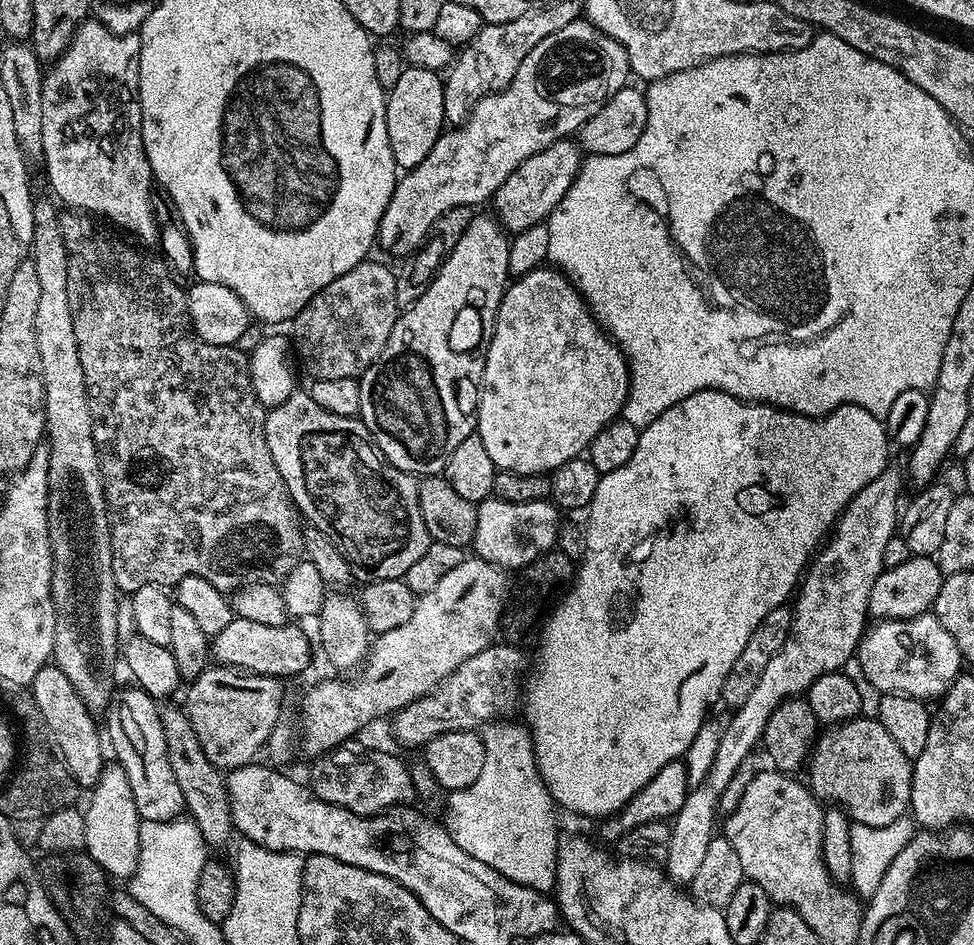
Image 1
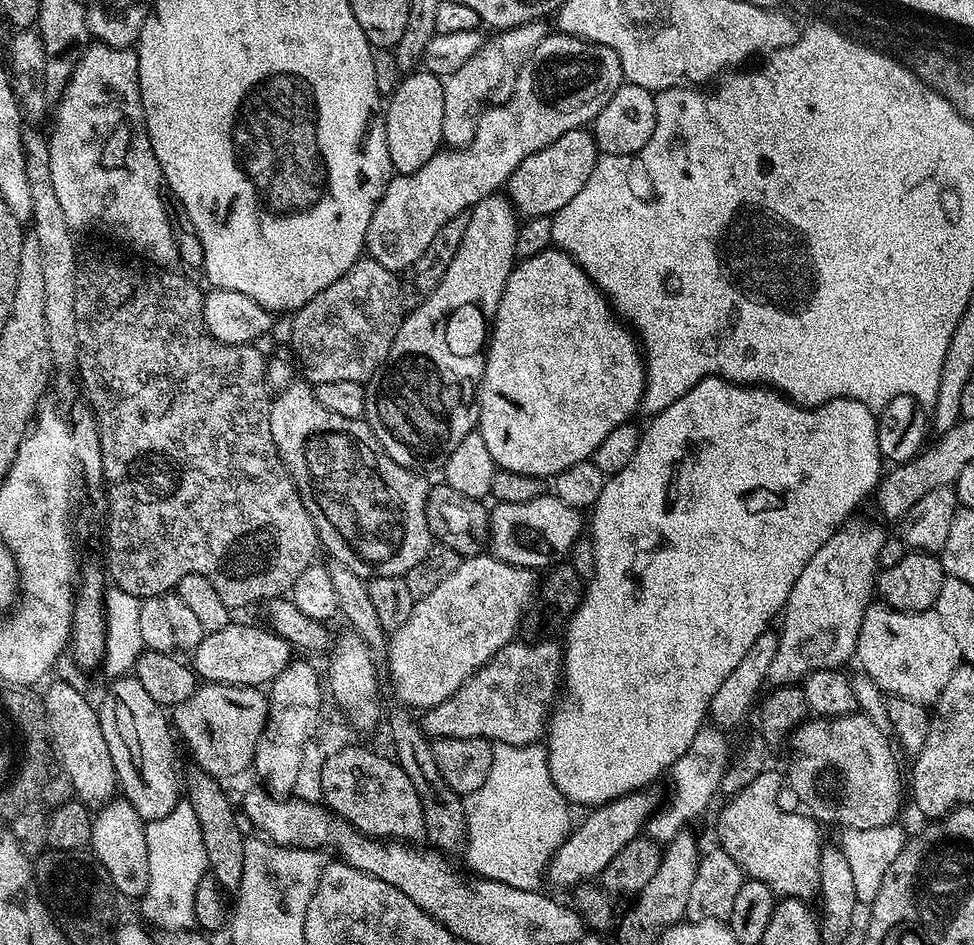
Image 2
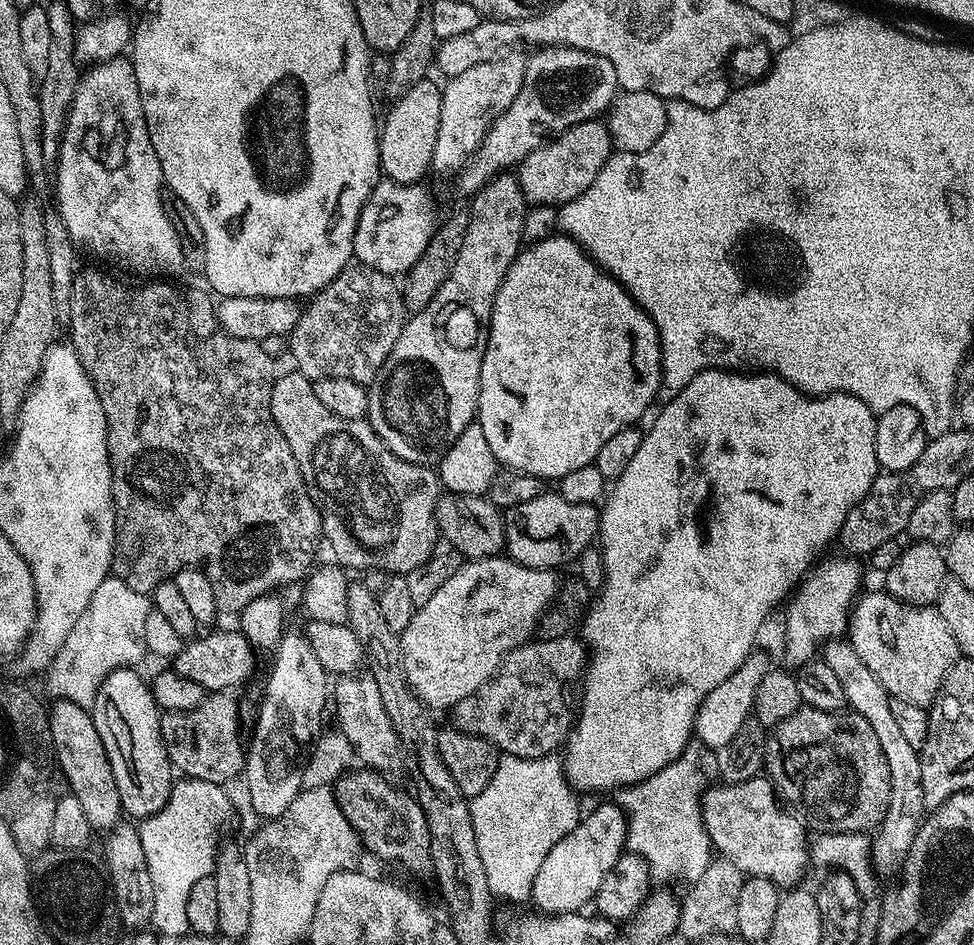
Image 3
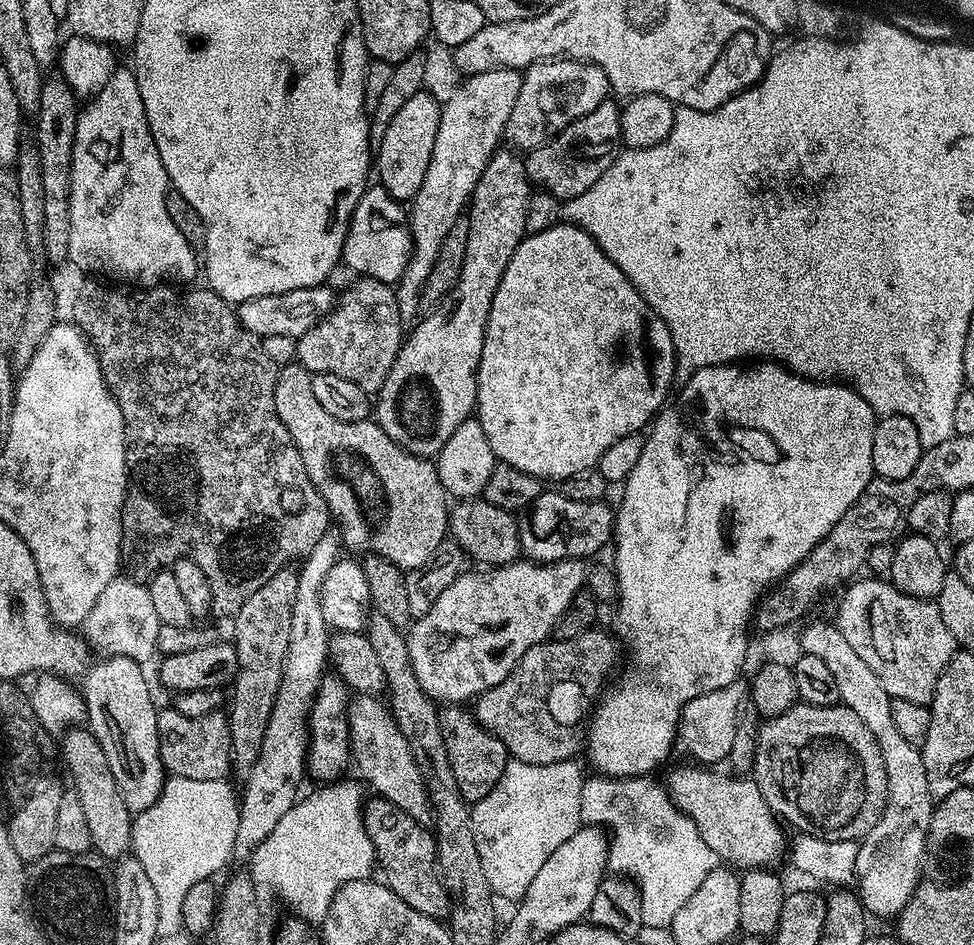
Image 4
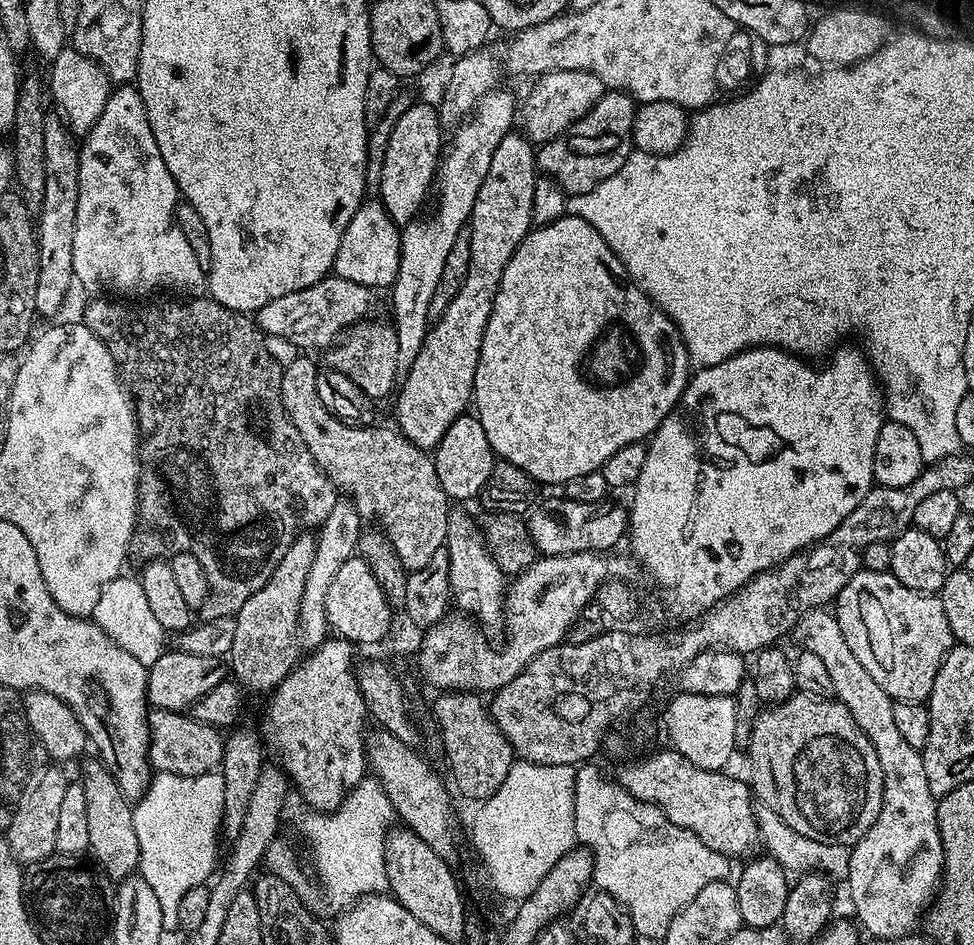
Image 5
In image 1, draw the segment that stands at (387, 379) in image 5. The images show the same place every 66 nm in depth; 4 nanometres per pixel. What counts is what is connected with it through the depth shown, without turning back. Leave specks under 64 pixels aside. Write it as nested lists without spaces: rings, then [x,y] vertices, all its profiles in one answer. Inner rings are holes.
[[[365,259],[324,286],[292,321],[294,350],[311,379],[358,378],[385,349],[400,313],[398,276],[371,260]]]

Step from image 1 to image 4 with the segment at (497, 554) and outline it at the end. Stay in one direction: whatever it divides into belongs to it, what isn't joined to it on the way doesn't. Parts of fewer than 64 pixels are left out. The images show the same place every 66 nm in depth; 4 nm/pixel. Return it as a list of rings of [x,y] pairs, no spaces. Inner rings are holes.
[[[541,491],[540,497],[519,517],[520,550],[529,561],[541,564],[553,564],[559,560],[578,560],[589,558],[599,548],[609,547],[614,536],[614,508],[604,500],[594,502],[574,502],[566,498],[563,491]]]

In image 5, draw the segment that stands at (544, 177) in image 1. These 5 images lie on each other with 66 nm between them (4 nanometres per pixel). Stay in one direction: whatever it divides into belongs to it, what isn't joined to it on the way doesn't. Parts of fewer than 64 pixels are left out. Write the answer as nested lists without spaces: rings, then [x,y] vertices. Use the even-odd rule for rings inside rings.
[[[619,90],[605,91],[604,95],[598,98],[596,105],[581,120],[574,121],[560,136],[554,137],[546,144],[539,145],[536,153],[537,169],[543,175],[554,178],[568,196],[586,194],[590,190],[594,190],[594,186],[598,186],[598,182],[606,182],[606,178],[610,178],[610,174],[622,170],[626,158],[634,151],[632,119],[637,107],[637,101],[633,100],[628,93]]]

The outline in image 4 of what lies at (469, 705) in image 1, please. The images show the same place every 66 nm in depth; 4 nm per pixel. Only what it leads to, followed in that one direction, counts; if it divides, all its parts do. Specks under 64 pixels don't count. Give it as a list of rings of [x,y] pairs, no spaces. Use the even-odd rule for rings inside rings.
[[[589,630],[586,634],[569,640],[549,638],[543,644],[530,646],[530,650],[522,654],[522,658],[505,680],[476,697],[476,721],[487,732],[500,739],[511,759],[531,764],[553,764],[579,757],[579,752],[581,755],[586,744],[586,721],[591,717],[606,685],[613,679],[612,671],[620,660],[621,645],[617,637],[596,631]]]

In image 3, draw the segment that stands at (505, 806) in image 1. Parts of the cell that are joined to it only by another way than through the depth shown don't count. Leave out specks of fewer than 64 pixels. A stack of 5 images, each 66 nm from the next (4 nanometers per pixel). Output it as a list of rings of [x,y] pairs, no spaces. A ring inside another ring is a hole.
[[[501,755],[498,770],[494,770],[494,778],[490,778],[490,786],[470,800],[470,818],[474,826],[474,838],[478,842],[478,858],[482,858],[493,897],[500,899],[501,896],[516,904],[523,900],[531,901],[534,878],[546,854],[550,854],[550,850],[554,850],[554,846],[558,846],[558,842],[562,842],[562,838],[566,838],[566,834],[578,826],[582,815],[579,798],[577,789],[568,783],[568,775],[564,772],[559,755],[543,756],[537,760]]]

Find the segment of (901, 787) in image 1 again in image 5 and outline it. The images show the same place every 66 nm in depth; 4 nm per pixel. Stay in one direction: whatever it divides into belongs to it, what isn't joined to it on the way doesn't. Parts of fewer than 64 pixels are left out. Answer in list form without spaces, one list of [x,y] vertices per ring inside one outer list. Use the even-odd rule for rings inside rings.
[[[794,694],[781,704],[765,707],[753,724],[746,751],[752,759],[750,787],[755,799],[763,807],[774,810],[798,834],[806,834],[806,838],[818,842],[851,846],[874,826],[884,801],[882,766],[870,738],[866,738],[850,710],[839,700]]]

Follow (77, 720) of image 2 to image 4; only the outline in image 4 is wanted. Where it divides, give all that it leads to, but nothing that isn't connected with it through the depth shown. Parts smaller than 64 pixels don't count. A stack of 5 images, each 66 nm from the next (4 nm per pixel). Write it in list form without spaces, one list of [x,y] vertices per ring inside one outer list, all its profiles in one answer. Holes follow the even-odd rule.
[[[73,726],[63,733],[62,739],[62,764],[63,767],[64,764],[68,767],[68,772],[72,775],[71,791],[76,792],[78,802],[82,802],[93,849],[105,861],[115,862],[125,855],[126,849],[131,845],[133,813],[129,812],[118,790],[118,782],[114,782],[114,774],[110,774],[106,754],[95,734],[87,727]]]

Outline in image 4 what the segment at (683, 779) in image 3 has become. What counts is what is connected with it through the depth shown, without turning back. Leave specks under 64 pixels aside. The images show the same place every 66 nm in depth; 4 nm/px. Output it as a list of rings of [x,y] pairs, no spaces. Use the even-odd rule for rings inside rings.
[[[603,774],[585,777],[580,817],[583,823],[608,831],[607,869],[633,880],[640,892],[645,927],[667,929],[673,914],[686,906],[686,898],[718,867],[718,857],[702,842],[698,826],[673,805],[665,785],[652,779]]]

